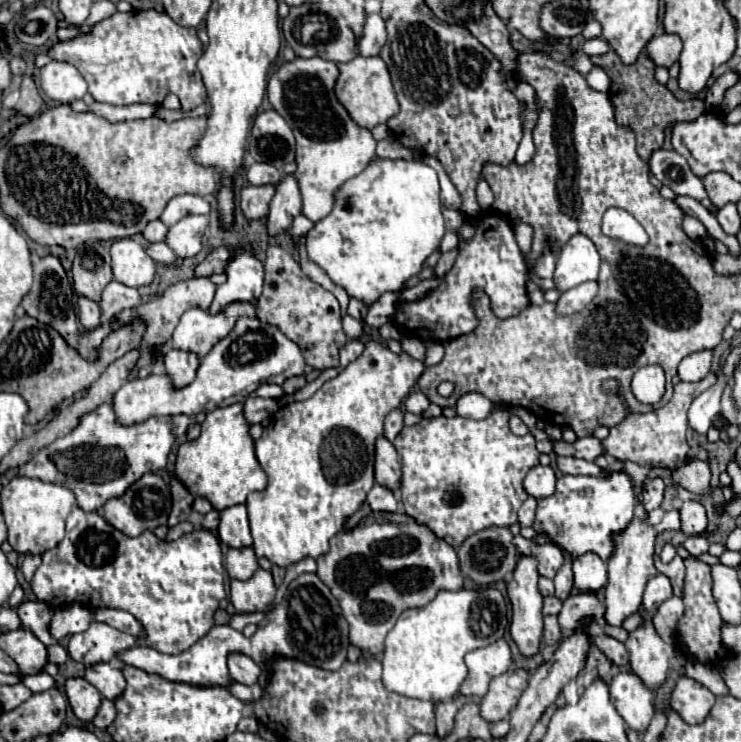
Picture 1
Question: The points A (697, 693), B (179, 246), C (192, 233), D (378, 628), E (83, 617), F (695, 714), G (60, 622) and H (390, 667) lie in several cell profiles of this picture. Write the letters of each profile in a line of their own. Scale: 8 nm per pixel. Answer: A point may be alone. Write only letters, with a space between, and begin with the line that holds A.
A F
B C
D
E G
H

